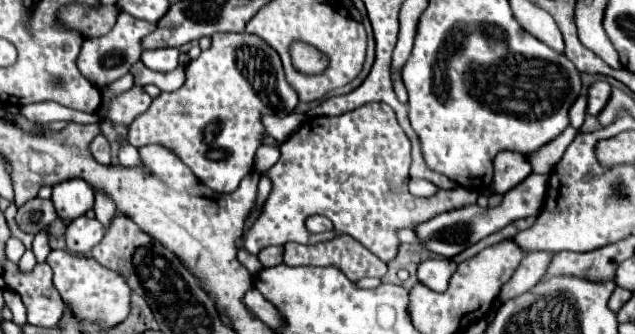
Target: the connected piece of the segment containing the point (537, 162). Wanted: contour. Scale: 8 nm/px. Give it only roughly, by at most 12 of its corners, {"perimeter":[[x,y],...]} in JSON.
{"perimeter":[[569,125],[561,137],[529,153],[535,173],[551,173],[575,137]]}

